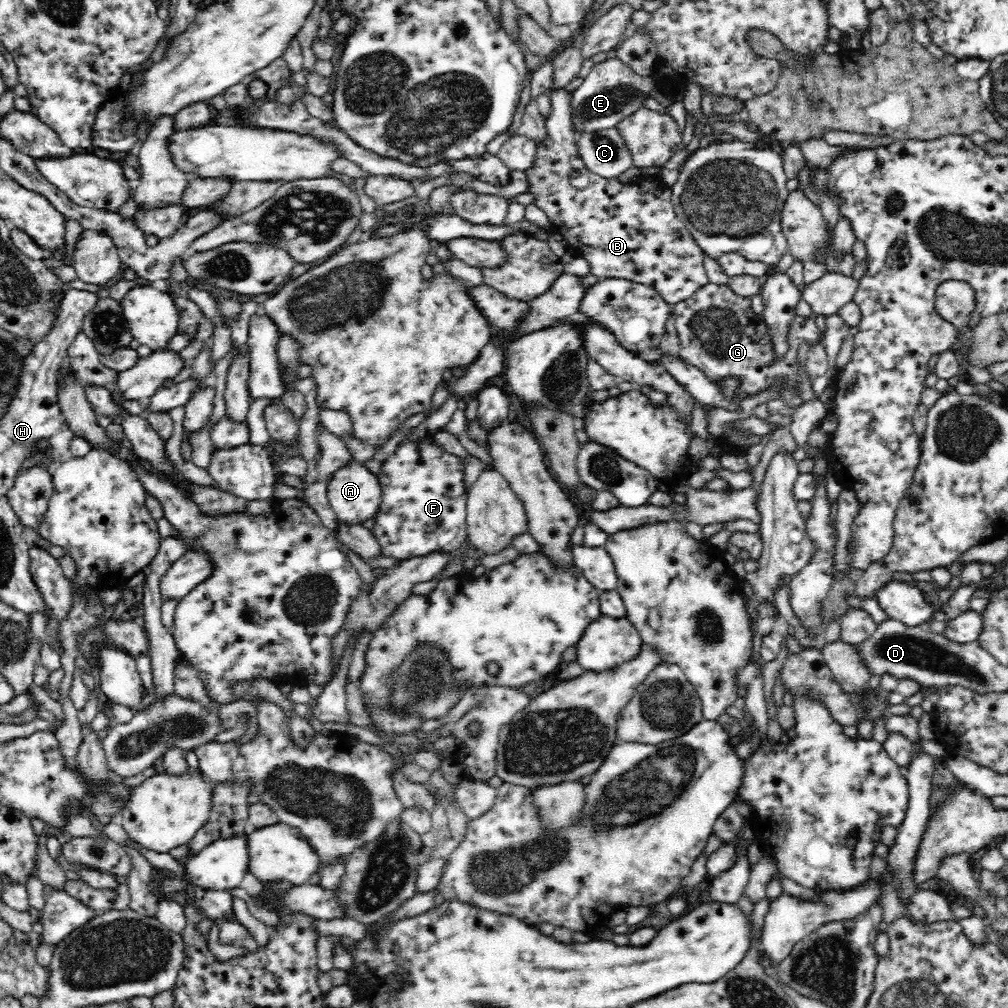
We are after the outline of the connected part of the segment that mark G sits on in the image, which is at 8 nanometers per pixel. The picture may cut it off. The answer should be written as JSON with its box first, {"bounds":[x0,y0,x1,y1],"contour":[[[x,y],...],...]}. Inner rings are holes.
{"bounds":[672,283,822,409],"contour":[[[708,283],[697,290],[690,298],[676,303],[672,306],[674,314],[675,328],[679,336],[681,349],[679,356],[688,364],[696,366],[702,370],[708,378],[714,382],[727,381],[728,379],[738,379],[738,386],[734,390],[736,399],[742,400],[747,396],[754,396],[770,386],[782,386],[780,394],[782,400],[793,409],[802,406],[802,396],[800,392],[794,390],[794,384],[798,380],[797,350],[808,342],[811,346],[822,343],[822,331],[814,320],[798,315],[789,330],[789,351],[780,359],[776,360],[776,355],[772,351],[772,343],[768,341],[768,327],[764,324],[762,315],[757,315],[750,307],[751,299],[740,297],[728,285],[717,285]]]}

